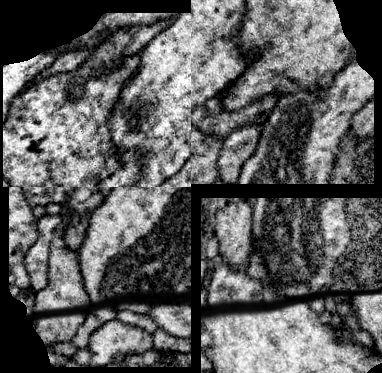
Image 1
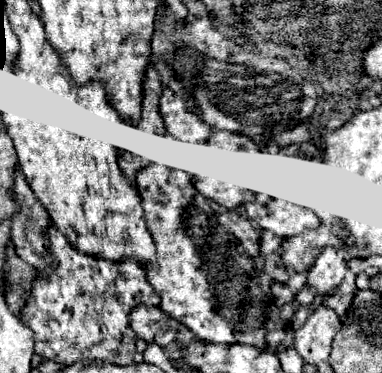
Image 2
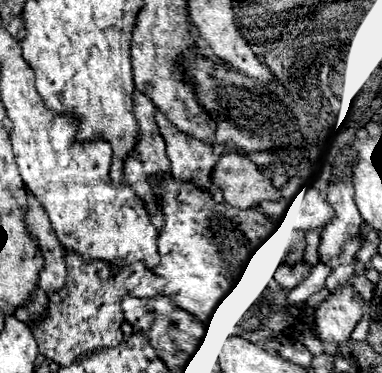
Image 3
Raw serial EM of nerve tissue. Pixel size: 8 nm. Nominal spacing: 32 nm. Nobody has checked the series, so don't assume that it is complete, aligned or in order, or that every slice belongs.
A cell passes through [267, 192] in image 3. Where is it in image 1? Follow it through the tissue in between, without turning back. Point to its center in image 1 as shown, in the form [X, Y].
[232, 229]

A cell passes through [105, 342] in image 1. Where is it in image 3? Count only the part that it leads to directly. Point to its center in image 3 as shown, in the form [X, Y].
[340, 313]

